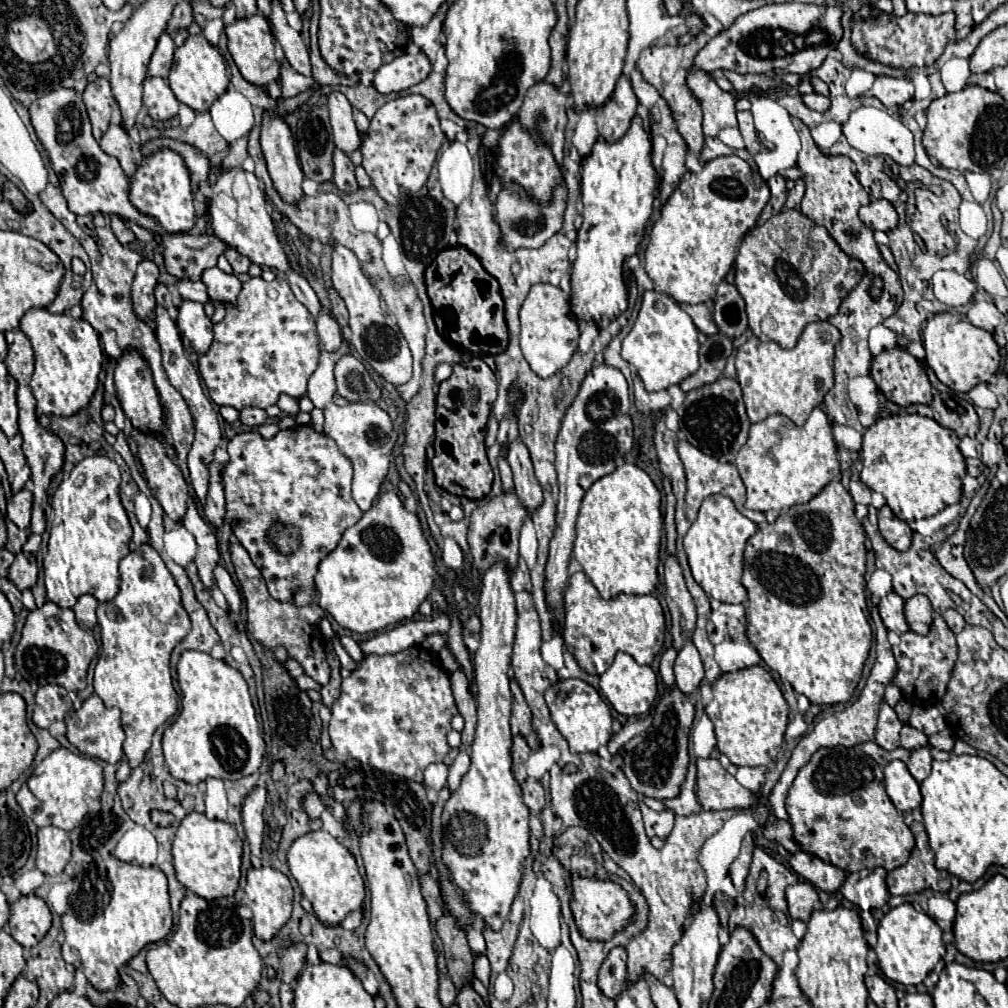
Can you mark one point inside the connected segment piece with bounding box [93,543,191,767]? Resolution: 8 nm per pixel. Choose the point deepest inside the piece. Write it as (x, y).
(132, 673)

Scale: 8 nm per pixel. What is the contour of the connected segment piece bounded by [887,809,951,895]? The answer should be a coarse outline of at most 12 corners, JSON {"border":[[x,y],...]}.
{"border":[[921,811],[905,823],[915,849],[887,873],[889,893],[948,892],[950,875],[934,865]]}

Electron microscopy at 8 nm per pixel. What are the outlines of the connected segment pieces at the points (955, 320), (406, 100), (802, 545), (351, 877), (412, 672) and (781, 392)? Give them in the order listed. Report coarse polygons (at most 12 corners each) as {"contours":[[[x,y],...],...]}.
{"contours":[[[959,313],[923,329],[925,363],[967,393],[999,367],[999,347]],[[411,93],[379,107],[361,143],[397,205],[429,177],[445,135]],[[841,481],[745,547],[747,637],[815,705],[871,647]],[[325,831],[295,839],[289,871],[315,915],[339,925],[361,909],[353,855]],[[421,645],[343,679],[327,761],[423,783],[451,751],[449,673]],[[839,329],[793,349],[755,335],[737,351],[751,423],[803,425],[833,387]]]}

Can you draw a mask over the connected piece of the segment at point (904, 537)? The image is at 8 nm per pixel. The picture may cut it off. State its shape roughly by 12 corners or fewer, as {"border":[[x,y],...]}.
{"border":[[885,505],[879,509],[879,531],[897,551],[911,547],[911,527]]}

